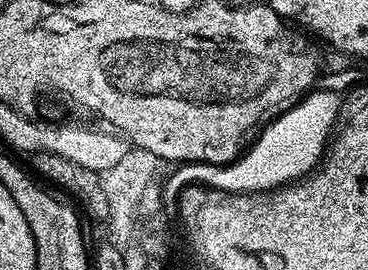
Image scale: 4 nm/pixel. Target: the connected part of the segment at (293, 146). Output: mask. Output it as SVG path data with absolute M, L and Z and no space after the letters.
M311 91L281 114L275 115L233 164L186 162L175 167L178 169L161 185L161 203L177 205L182 190L190 185L206 185L228 192L268 192L297 182L313 172L327 151L328 141L338 123L338 111L344 103L341 95L338 97L334 92L318 91Z

